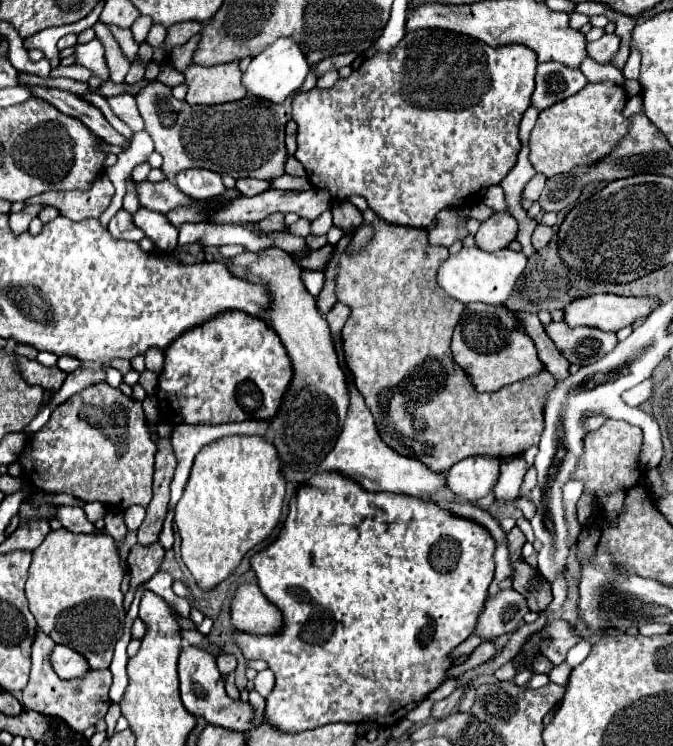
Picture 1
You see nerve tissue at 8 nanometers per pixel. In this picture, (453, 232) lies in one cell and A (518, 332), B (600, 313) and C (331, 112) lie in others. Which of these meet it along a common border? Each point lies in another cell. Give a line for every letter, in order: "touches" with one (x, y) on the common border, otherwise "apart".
A: apart
B: apart
C: touches (441, 210)

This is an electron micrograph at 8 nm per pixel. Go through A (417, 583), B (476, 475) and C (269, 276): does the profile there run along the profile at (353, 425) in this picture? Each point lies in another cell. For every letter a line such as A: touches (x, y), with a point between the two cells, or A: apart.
A: touches (368, 489)
B: touches (445, 479)
C: touches (345, 416)

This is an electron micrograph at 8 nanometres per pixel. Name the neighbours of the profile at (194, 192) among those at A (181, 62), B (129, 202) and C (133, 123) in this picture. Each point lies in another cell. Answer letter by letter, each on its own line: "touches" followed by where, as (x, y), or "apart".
A: apart
B: apart
C: apart

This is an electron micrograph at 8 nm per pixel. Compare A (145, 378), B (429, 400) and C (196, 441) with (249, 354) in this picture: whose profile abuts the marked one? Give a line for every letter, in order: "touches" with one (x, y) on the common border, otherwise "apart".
A: touches (157, 385)
B: apart
C: touches (221, 424)

